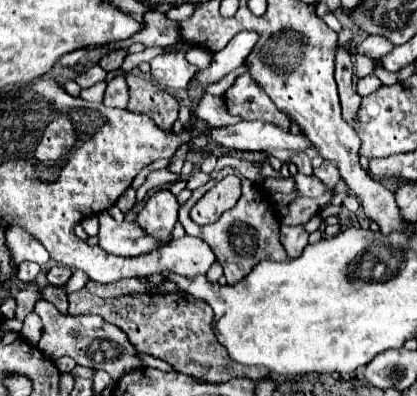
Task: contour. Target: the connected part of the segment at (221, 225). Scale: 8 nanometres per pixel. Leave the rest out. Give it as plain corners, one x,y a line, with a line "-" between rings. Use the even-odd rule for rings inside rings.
232,167
222,169
220,177
230,175
230,173
234,173
234,175
238,175
242,179
242,197
238,201
238,205
234,205
230,211
224,211
222,217
212,225
196,225
190,219
188,213
192,209
192,203
196,203
202,197
202,193
206,193
214,185
214,179
210,179
210,183
206,183
204,187
198,187
196,191
192,191
192,197
180,207
180,223
184,225
186,235
200,237
202,241
206,241
212,247
212,251
216,255
216,261
224,267
224,275
228,279
228,285
234,285
242,277
246,277
258,261
262,261
262,259
282,261
282,259
288,259
288,257
286,257
286,253
282,249
282,243
280,243
280,233
278,233
280,219
278,219
278,213
276,213
274,205
270,203
266,191
258,189
258,185
254,185
250,179
246,179
238,171
234,171
-
246,255
252,255
252,257
246,257

